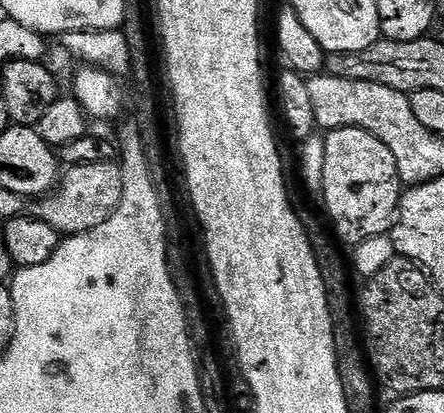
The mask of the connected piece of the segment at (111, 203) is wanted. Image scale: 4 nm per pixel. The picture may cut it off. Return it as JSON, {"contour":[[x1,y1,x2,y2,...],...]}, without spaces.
{"contour":[[104,160,98,164,74,164,64,169,55,191,40,197,31,212,38,220,50,224,56,232,65,236,77,236,107,222,113,211,121,207,122,198,120,163]]}

